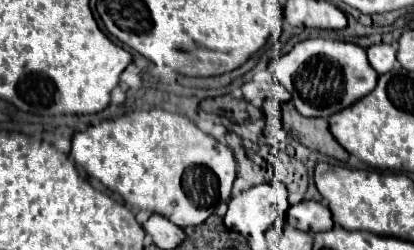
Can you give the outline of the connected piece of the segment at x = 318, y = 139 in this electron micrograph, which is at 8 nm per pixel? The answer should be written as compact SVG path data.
M291 101L283 103L281 109L283 109L283 115L285 115L283 117L285 127L291 129L291 135L297 137L297 141L301 145L305 145L309 149L315 149L323 155L335 157L343 163L349 159L349 153L333 139L327 119L307 119L293 109Z

